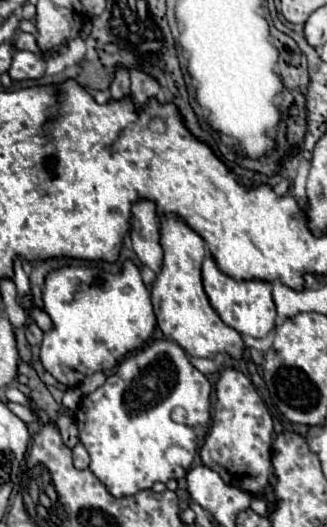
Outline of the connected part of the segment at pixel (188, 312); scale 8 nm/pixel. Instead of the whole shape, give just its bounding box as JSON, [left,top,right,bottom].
[150,214,244,358]

